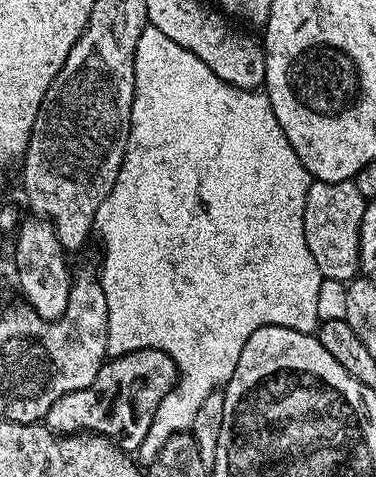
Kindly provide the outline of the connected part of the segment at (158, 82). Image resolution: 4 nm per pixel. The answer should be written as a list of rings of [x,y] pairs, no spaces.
[[[151,25],[144,29],[135,47],[135,99],[131,107],[131,129],[126,153],[120,166],[118,181],[114,181],[114,189],[110,189],[106,201],[98,205],[94,228],[95,234],[100,234],[100,239],[104,242],[104,268],[98,271],[98,278],[102,293],[106,295],[108,355],[115,357],[138,349],[158,349],[176,362],[177,384],[155,410],[143,448],[158,449],[170,437],[191,428],[206,397],[211,395],[212,391],[223,388],[230,381],[230,377],[234,377],[234,369],[238,369],[238,356],[242,354],[246,341],[250,341],[250,333],[263,327],[289,327],[307,335],[317,330],[320,323],[318,285],[322,285],[324,279],[310,253],[310,245],[306,245],[304,210],[309,182],[308,171],[302,161],[298,161],[293,146],[287,141],[265,92],[238,90],[230,86],[218,78],[205,62],[198,60],[194,53],[183,49],[164,33]]]

